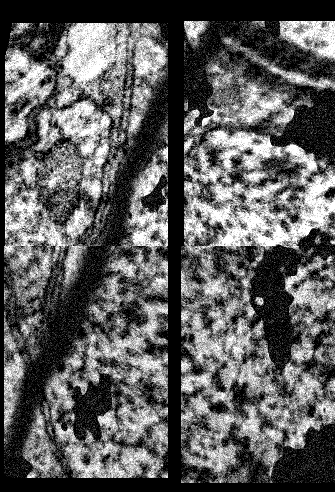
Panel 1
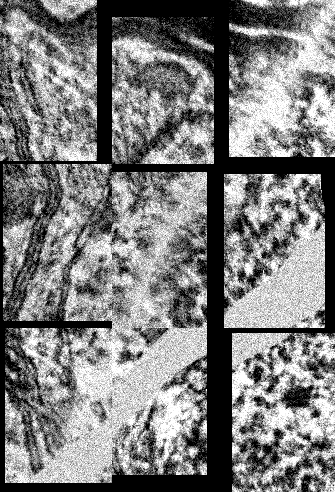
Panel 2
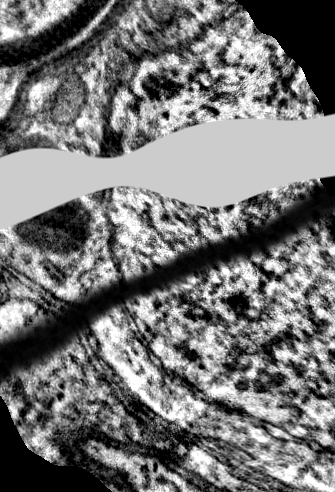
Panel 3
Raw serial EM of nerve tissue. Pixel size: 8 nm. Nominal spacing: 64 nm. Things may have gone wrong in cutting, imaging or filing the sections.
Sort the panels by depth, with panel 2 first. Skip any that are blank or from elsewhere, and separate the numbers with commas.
2, 1, 3

